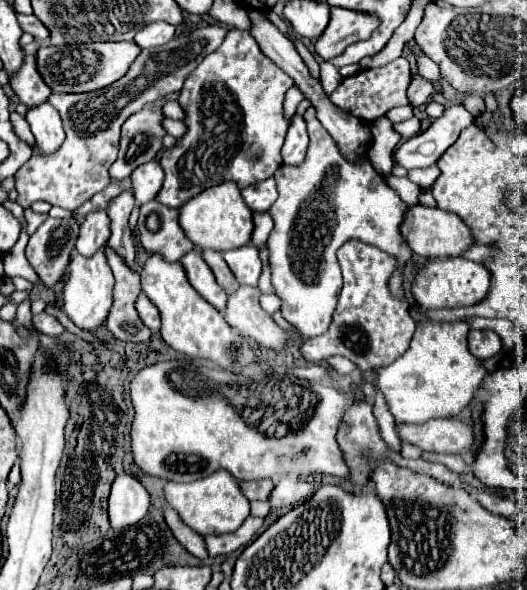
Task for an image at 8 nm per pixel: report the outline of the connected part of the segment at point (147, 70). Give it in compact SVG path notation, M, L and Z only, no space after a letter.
M208 25L202 29L194 29L190 33L174 37L170 43L142 49L138 59L130 65L130 71L112 83L110 87L90 91L90 93L54 93L50 97L50 105L60 113L64 123L66 139L62 147L44 157L34 151L30 163L24 163L16 173L16 189L18 189L18 205L24 209L34 201L48 201L50 205L58 205L62 209L76 209L84 201L92 199L98 191L106 189L110 183L108 169L118 157L118 139L122 123L136 111L140 111L146 103L152 103L168 93L180 91L186 75L202 63L202 59L214 53L228 29L220 25Z

